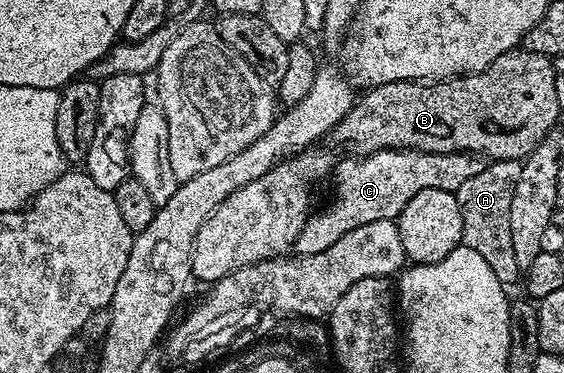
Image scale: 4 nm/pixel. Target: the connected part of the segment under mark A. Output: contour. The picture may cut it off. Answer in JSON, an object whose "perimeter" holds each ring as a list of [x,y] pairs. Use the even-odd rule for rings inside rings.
{"perimeter":[[[491,161],[484,164],[478,175],[473,175],[454,193],[461,207],[461,227],[463,244],[467,245],[485,263],[503,286],[510,286],[510,281],[520,280],[521,271],[517,259],[513,259],[513,238],[509,236],[509,203],[513,203],[513,191],[521,179],[521,164],[517,161]]]}

